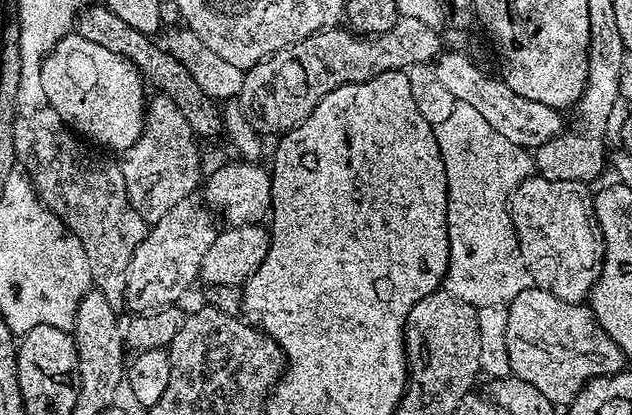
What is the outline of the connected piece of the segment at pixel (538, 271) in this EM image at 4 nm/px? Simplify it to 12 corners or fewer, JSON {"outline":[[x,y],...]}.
{"outline":[[534,173],[509,216],[532,286],[584,304],[605,260],[590,184]]}

